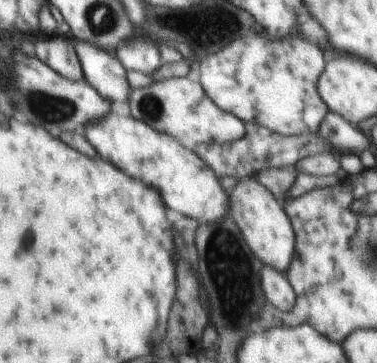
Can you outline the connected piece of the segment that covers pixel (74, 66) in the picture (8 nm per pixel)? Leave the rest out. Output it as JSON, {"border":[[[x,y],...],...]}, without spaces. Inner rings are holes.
{"border":[[[43,38],[35,44],[35,52],[32,52],[41,62],[50,66],[55,72],[70,81],[83,81],[84,72],[82,66],[71,44],[61,38]]]}

